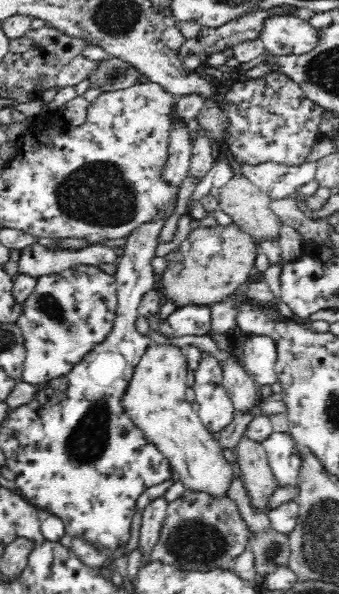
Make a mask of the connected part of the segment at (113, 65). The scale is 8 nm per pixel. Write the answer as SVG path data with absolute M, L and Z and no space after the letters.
M106 56L94 62L94 69L88 73L88 88L98 87L101 93L115 92L148 82L149 78L132 63L116 56Z

